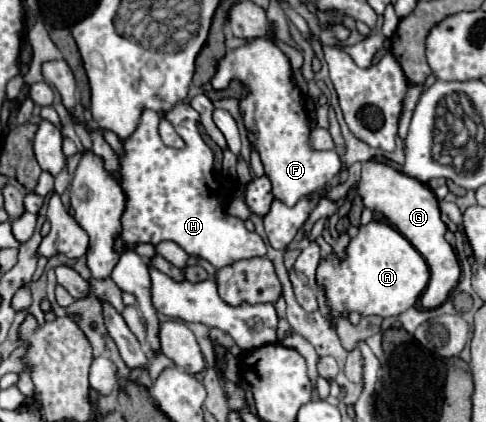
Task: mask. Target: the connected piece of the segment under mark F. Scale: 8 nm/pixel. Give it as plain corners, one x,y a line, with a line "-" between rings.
255,39
255,43
227,53
219,61
211,83
227,87
231,79
239,79
249,89
249,95
241,101
243,123
261,155
265,175
273,183
273,195
287,205
295,205
299,197
323,189
341,171
341,161
335,151
313,151
309,147
309,121
303,113
303,97
293,83
287,57
269,39

